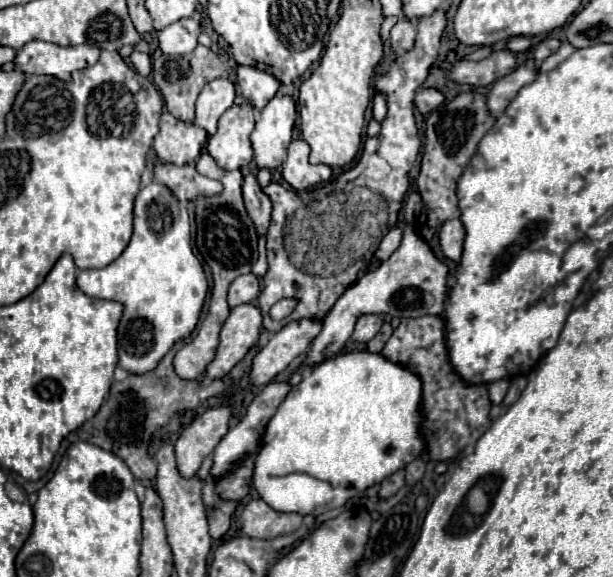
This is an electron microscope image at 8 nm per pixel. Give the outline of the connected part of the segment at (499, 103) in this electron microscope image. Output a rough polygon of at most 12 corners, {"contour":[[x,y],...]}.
{"contour":[[528,59],[498,79],[488,93],[492,117],[504,113],[518,89],[536,79]]}

